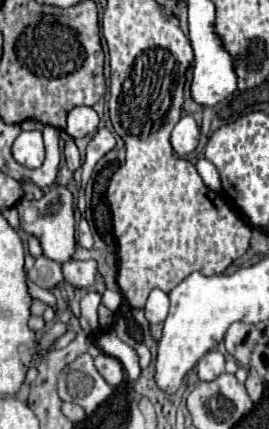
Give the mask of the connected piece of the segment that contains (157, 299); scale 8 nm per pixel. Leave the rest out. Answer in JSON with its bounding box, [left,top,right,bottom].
[144,289,168,323]

